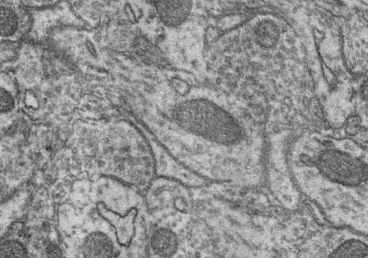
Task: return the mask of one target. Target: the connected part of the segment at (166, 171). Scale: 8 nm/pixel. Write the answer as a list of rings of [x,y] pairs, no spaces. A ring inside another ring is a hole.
[[[126,112],[126,120],[132,123],[148,142],[154,157],[154,171],[157,177],[167,177],[182,183],[188,188],[200,188],[208,181],[178,162],[155,139],[151,131],[132,113]]]

